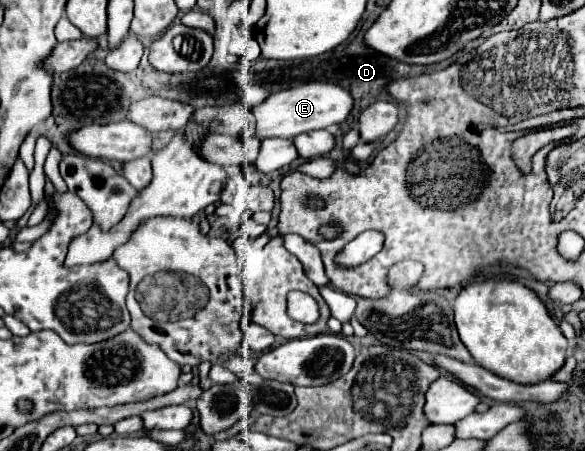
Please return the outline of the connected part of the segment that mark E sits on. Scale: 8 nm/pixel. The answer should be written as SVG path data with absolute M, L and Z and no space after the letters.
M305 82L281 92L275 92L267 102L255 108L257 120L257 134L259 138L295 138L303 132L329 128L333 124L343 124L353 110L353 96L349 90L341 88L339 84L329 82Z

